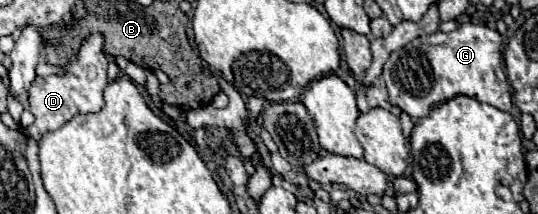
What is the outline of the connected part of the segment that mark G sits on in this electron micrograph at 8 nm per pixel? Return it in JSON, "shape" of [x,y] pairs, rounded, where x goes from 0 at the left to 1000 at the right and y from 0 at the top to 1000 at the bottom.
{"shape":[[[877,98],[859,107],[840,154],[810,145],[762,192],[725,257],[710,350],[721,407],[725,481],[773,565],[792,547],[810,491],[829,481],[848,444],[881,453],[929,519],[948,519],[952,500],[948,397],[933,304],[933,173],[926,145]]]}

